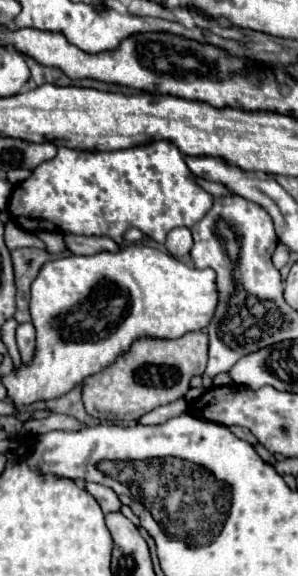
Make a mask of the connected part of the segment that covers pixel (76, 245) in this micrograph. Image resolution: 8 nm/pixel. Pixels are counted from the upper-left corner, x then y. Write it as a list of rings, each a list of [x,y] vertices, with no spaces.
[[[64,235],[64,241],[74,255],[92,255],[108,249],[110,253],[116,253],[118,245],[108,237],[84,237],[84,235]]]

